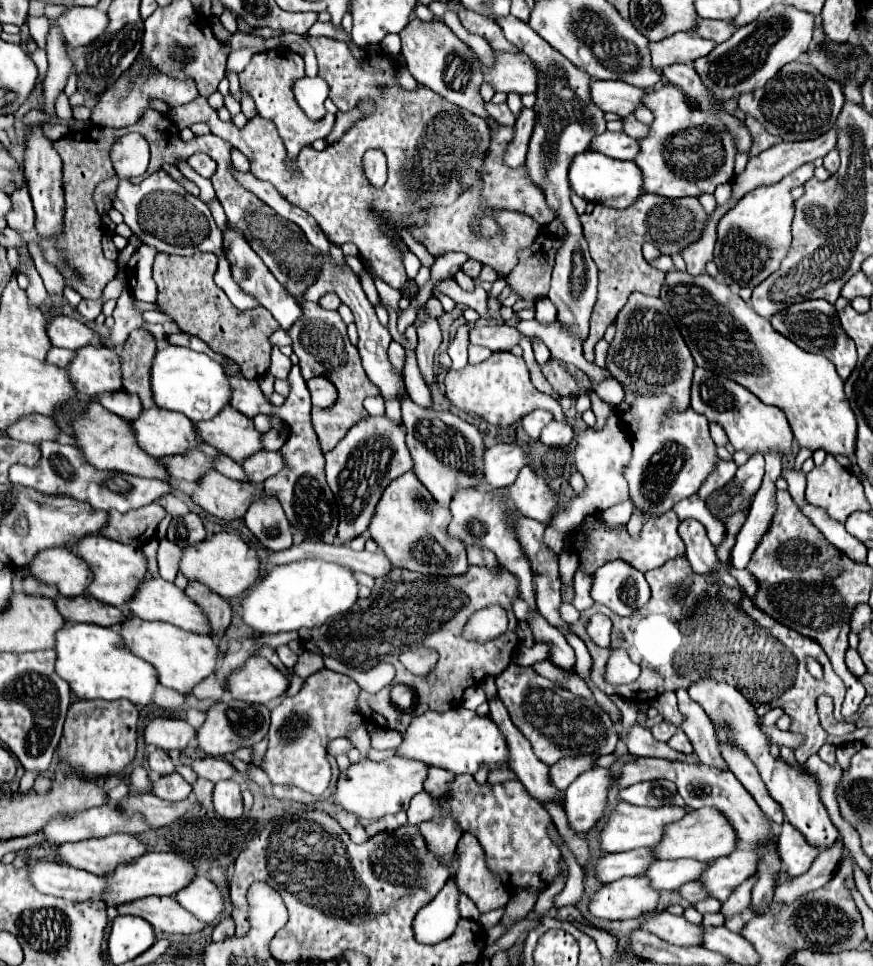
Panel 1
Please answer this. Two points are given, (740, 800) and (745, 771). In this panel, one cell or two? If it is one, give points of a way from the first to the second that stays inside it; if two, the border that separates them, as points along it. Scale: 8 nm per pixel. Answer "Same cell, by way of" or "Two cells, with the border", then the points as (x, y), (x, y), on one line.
Two cells, with the border (729, 770), (756, 800), (758, 807), (766, 814), (769, 822), (777, 828)

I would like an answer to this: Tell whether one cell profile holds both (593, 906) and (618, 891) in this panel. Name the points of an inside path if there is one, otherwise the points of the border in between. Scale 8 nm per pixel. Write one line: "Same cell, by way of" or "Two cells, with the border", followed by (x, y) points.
Same cell, by way of (610, 905)

